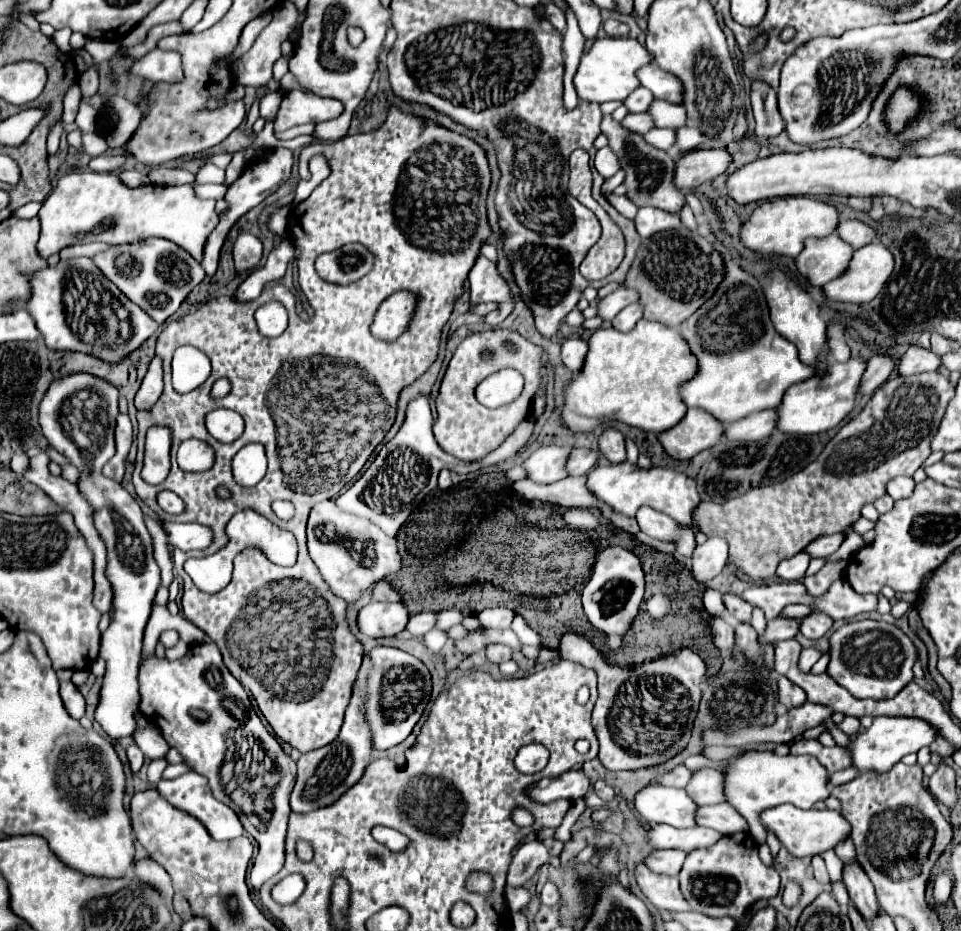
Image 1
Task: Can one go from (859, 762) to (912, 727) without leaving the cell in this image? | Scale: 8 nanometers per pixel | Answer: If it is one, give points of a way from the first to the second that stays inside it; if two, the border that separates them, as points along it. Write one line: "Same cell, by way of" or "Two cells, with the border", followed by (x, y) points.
Same cell, by way of (877, 756), (900, 748)

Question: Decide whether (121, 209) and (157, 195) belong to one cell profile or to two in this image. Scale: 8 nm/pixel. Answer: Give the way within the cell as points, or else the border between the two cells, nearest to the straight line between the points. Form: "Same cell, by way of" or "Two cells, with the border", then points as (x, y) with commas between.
Same cell, by way of (139, 205)

